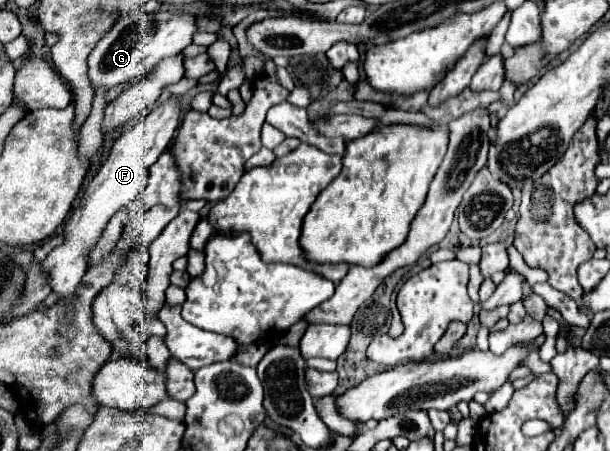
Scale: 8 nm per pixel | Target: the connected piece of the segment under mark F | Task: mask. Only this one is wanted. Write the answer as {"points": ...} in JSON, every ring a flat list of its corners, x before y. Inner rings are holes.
{"points":[[171,96,167,102,151,110,137,126,127,128,113,144,113,150,97,176,89,182,79,208,73,212,69,222,65,224,65,236,67,242,63,246,57,246,49,256,41,262,41,272,45,274,47,284,53,288,53,292,59,292,61,300,71,300,77,286,81,284,83,274,87,272,87,252,93,244,97,244,105,224,109,218,123,206,129,204,133,198,137,198,145,184,147,184,147,174,149,166,159,158,159,154,173,142,177,126,181,124,183,118,183,98,181,96]]}

